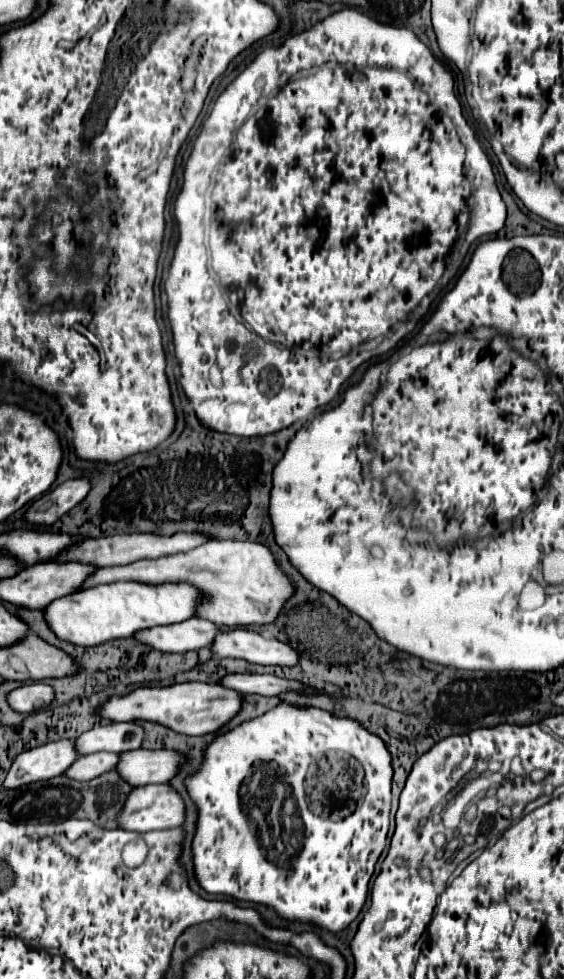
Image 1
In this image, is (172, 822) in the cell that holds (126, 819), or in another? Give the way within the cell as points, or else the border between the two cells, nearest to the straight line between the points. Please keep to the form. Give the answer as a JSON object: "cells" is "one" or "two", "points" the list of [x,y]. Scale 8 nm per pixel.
{"cells":"one","points":[[146,825]]}

